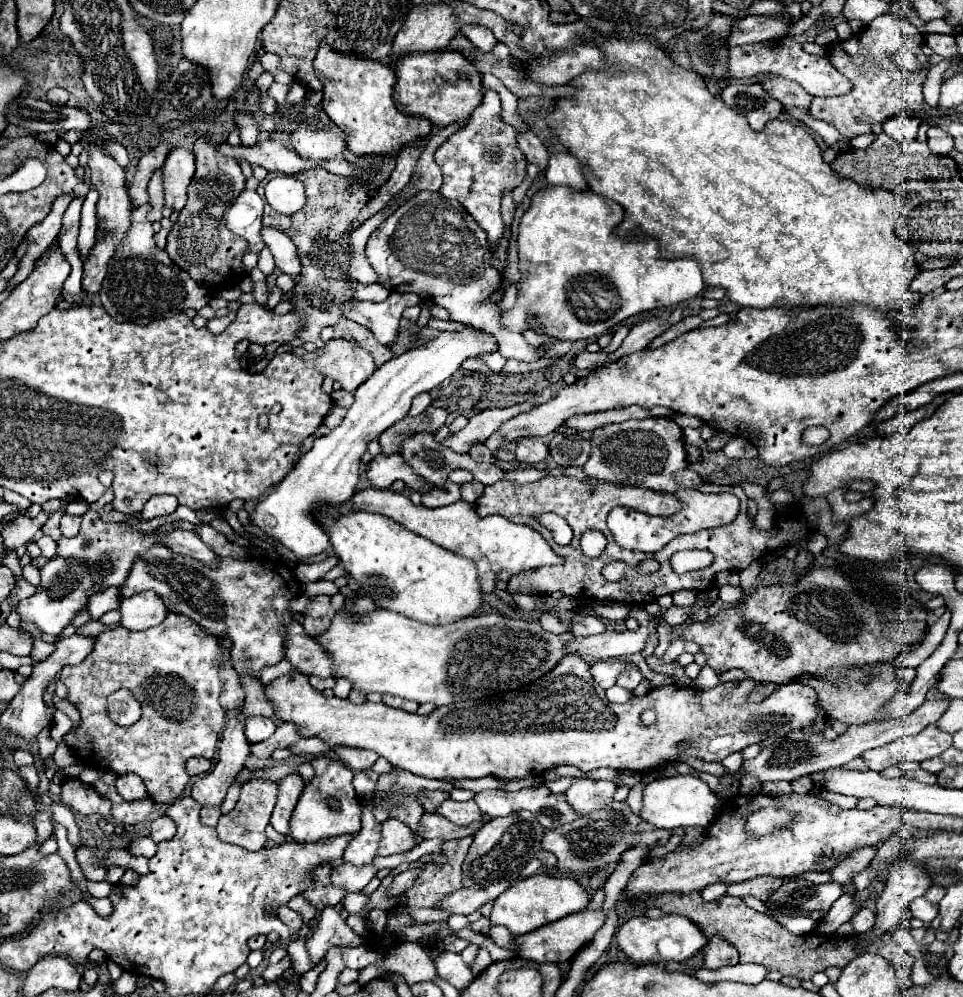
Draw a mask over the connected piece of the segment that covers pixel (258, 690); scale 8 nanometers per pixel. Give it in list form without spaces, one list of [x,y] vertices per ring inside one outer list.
[[[244,676],[244,678],[242,678],[242,684],[244,684],[246,692],[248,692],[248,696],[246,696],[248,704],[244,706],[244,714],[266,714],[266,716],[274,718],[276,724],[282,724],[282,720],[276,718],[274,706],[272,706],[272,702],[266,698],[260,680],[256,680],[256,678],[252,678],[252,676]]]

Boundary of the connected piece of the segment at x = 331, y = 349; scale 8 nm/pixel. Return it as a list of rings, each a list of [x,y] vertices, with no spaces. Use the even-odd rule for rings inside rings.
[[[332,338],[324,344],[324,350],[326,354],[316,360],[316,370],[338,380],[348,392],[354,392],[376,370],[370,352],[342,338]]]

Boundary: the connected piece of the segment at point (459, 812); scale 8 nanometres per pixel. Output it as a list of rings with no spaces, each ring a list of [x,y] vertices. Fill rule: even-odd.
[[[444,800],[438,804],[436,808],[436,814],[448,818],[450,822],[462,826],[462,824],[472,824],[476,820],[482,820],[484,816],[480,814],[480,810],[476,808],[474,800],[468,800],[468,802],[454,802],[454,800]]]

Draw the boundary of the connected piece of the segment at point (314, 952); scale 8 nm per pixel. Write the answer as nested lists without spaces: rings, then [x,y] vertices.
[[[328,906],[322,910],[318,928],[314,936],[308,940],[306,948],[312,960],[320,962],[324,952],[332,946],[358,946],[358,944],[362,944],[362,938],[346,926],[340,906]]]

